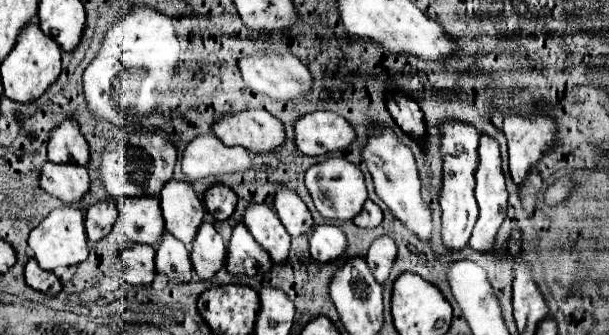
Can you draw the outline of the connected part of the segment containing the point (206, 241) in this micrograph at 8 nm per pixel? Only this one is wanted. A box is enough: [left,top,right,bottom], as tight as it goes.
[192,222,226,282]

